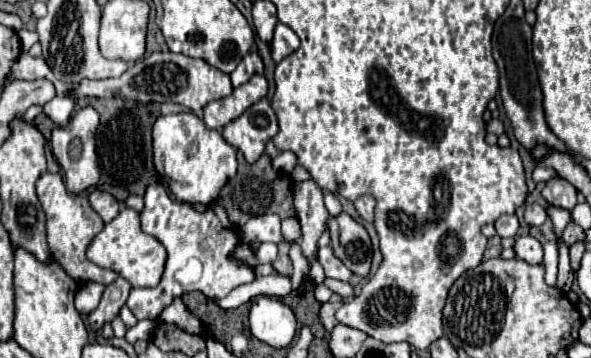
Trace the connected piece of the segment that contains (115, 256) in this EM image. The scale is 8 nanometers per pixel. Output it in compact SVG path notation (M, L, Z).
M122 209L118 217L108 223L102 233L96 235L96 239L88 247L88 259L102 269L120 273L124 279L130 281L132 287L156 287L164 271L166 249L156 237L140 229L140 217L134 209Z

